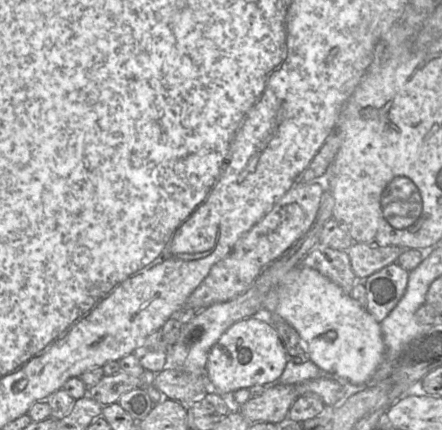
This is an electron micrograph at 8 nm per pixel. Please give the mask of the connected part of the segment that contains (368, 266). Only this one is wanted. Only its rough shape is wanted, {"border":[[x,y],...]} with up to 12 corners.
{"border":[[356,243],[347,250],[357,281],[397,262],[404,248]]}

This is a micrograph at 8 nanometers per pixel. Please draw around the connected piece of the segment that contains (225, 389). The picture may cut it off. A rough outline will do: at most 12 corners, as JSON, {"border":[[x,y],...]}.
{"border":[[265,317],[229,327],[208,354],[211,391],[278,382],[289,356]]}

